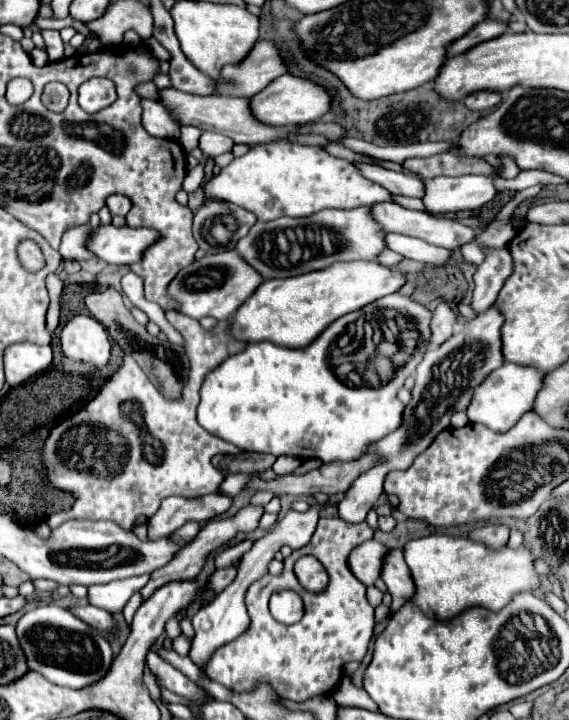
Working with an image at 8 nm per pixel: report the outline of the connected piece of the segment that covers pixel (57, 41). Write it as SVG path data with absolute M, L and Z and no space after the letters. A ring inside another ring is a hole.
M46 29L46 31L42 31L42 37L44 37L44 41L46 41L50 61L60 61L60 59L64 59L64 43L62 43L58 31Z

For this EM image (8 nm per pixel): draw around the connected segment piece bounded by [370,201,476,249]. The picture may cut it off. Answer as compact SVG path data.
M384 201L384 203L374 203L370 207L370 213L374 217L374 221L380 223L380 227L386 231L386 233L402 233L402 235L410 235L410 237L418 237L426 243L432 243L432 245L438 245L438 247L444 247L444 249L458 249L462 247L464 243L472 241L476 237L476 231L462 225L460 221L452 221L452 219L444 219L444 217L434 217L430 213L424 213L424 211L412 211L412 209L406 209L398 203L392 203L392 201Z

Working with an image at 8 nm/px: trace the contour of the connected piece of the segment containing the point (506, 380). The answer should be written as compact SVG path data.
M504 363L502 367L498 367L496 371L492 371L476 389L474 389L474 397L472 403L468 407L468 419L470 423L480 423L486 425L488 429L502 433L508 431L510 427L516 425L516 421L528 413L534 405L534 397L538 393L538 389L542 387L542 373L530 369L530 367L522 367L522 365L514 365L514 363Z

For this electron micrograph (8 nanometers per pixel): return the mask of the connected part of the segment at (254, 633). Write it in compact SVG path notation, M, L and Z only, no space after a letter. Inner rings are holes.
M322 517L310 543L294 549L292 555L284 559L284 571L278 577L266 575L248 587L246 609L254 627L246 635L238 637L238 641L218 647L216 653L212 653L204 663L204 673L232 691L250 691L254 679L264 679L272 683L282 697L294 701L306 701L334 691L342 679L344 665L350 661L362 661L372 639L374 609L366 601L366 587L350 573L346 565L350 551L356 545L372 539L372 535L374 531L366 521L350 525L340 517ZM302 555L314 555L328 569L330 585L324 593L314 595L304 591L294 577L292 567ZM282 589L296 591L304 601L304 617L294 625L274 621L268 611L270 595Z

